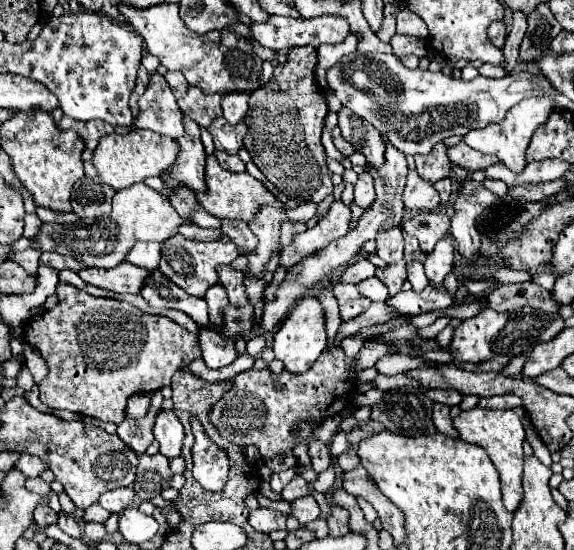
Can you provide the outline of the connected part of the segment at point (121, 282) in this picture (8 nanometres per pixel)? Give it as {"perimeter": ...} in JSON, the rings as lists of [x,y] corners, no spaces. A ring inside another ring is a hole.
{"perimeter":[[[121,262],[115,268],[85,268],[77,272],[83,282],[111,290],[111,292],[131,292],[137,294],[143,288],[145,278],[149,276],[149,270],[133,266],[129,262]]]}

